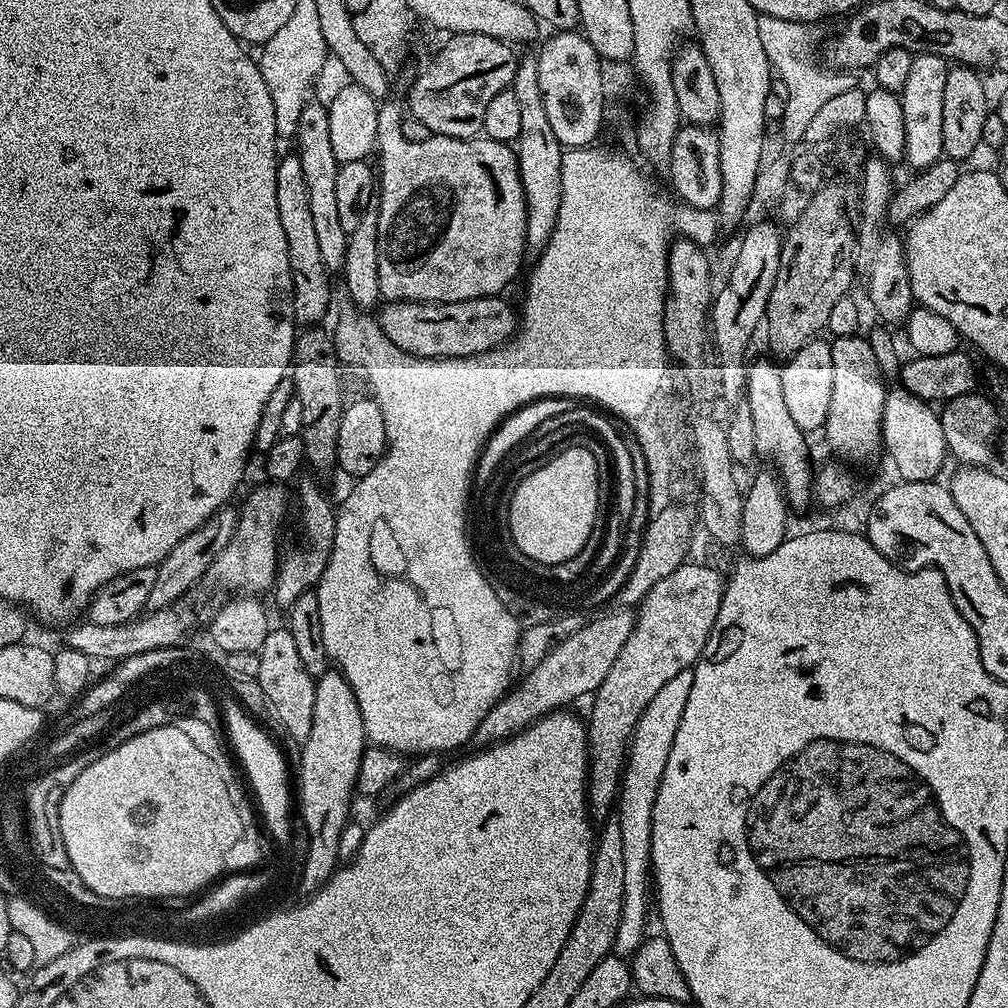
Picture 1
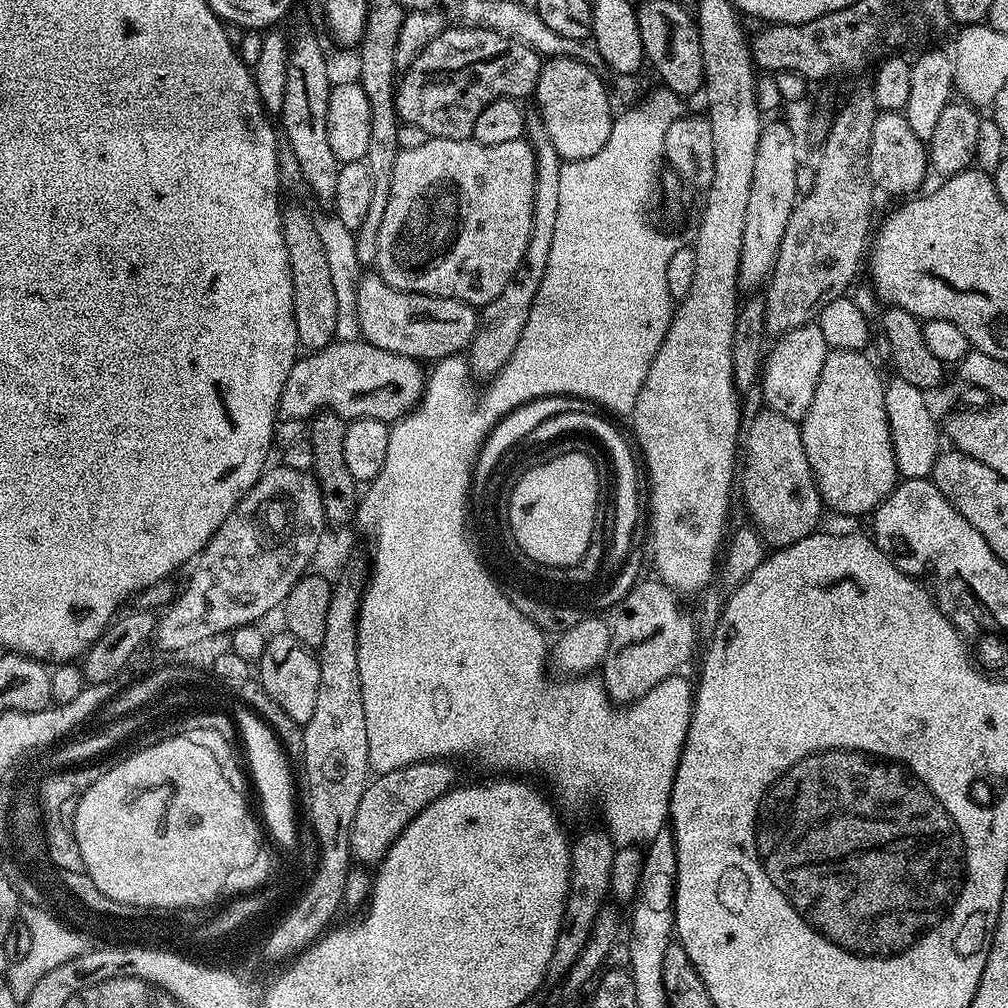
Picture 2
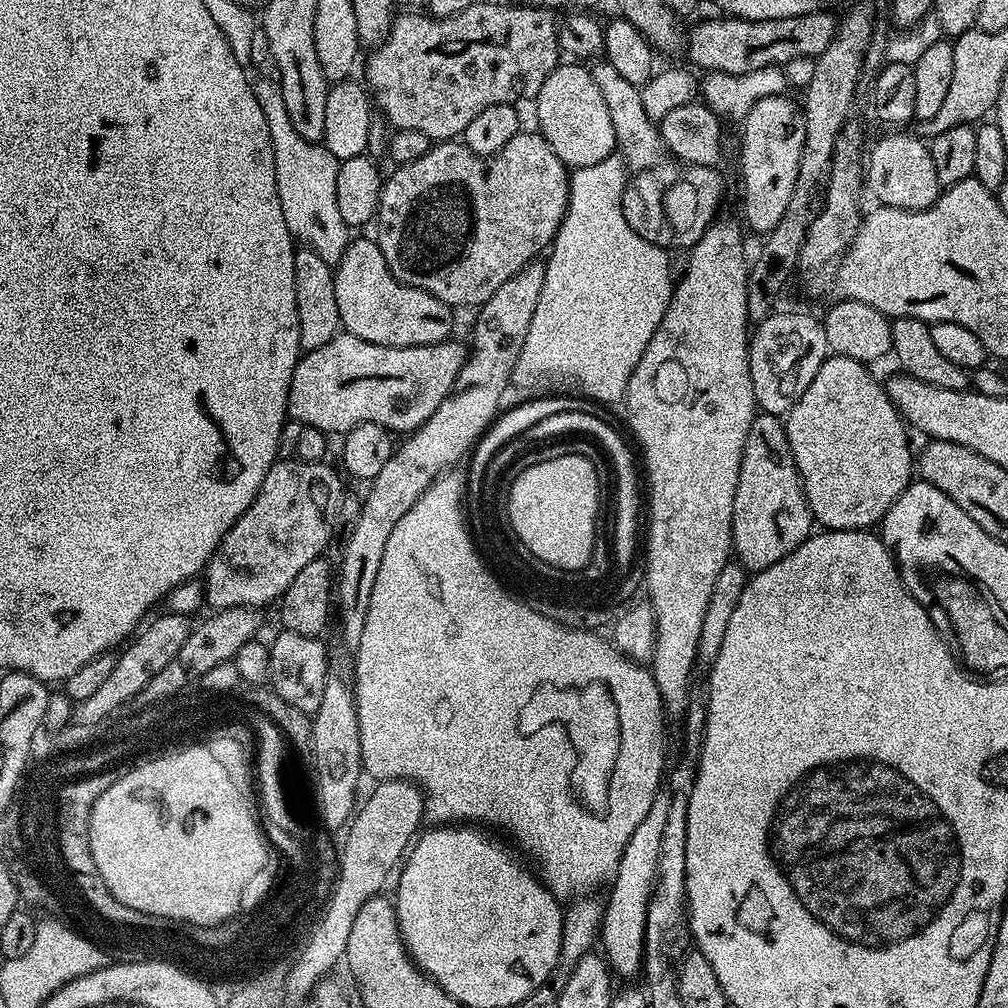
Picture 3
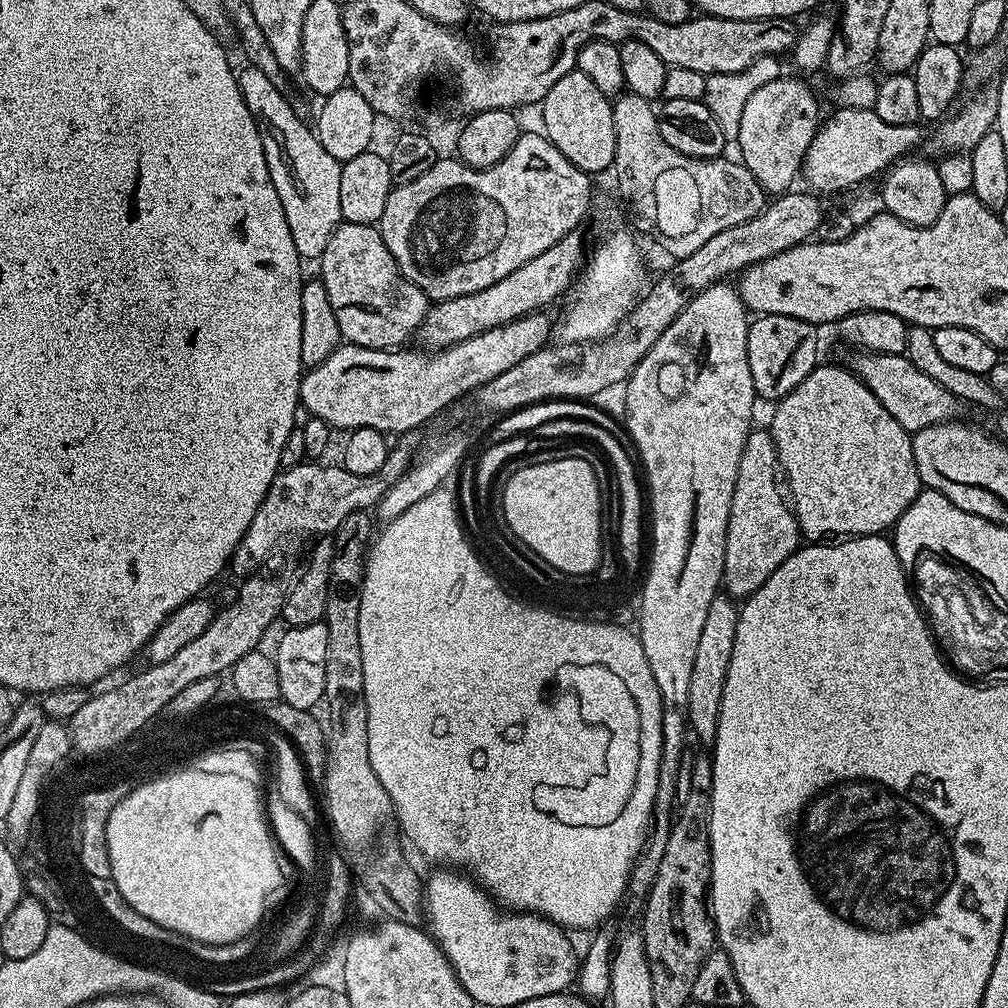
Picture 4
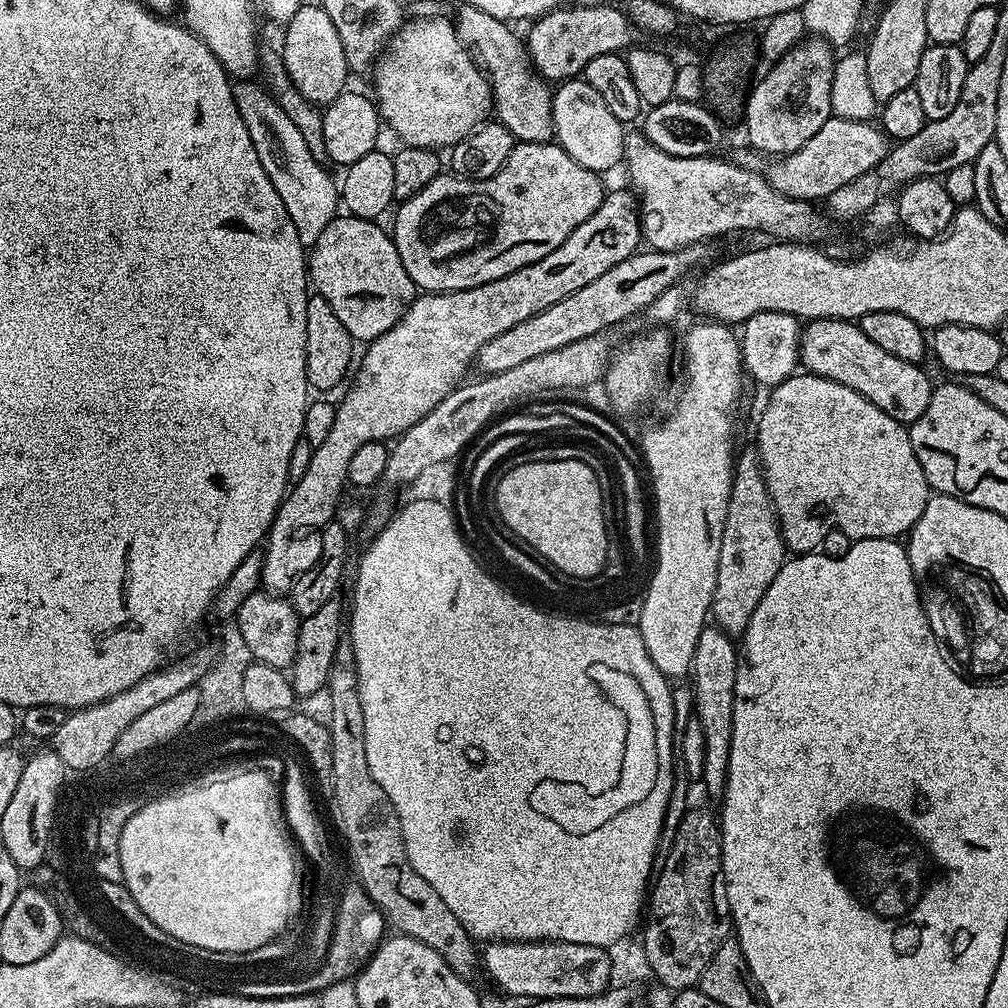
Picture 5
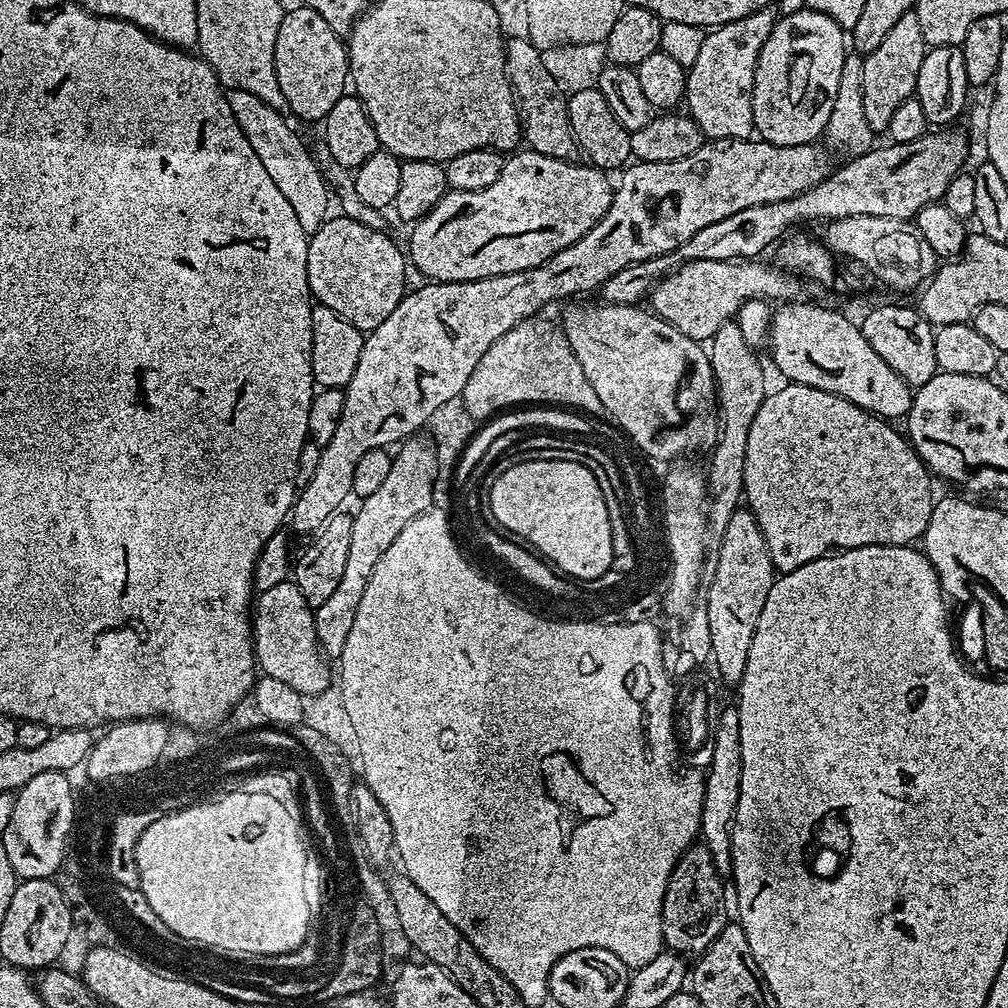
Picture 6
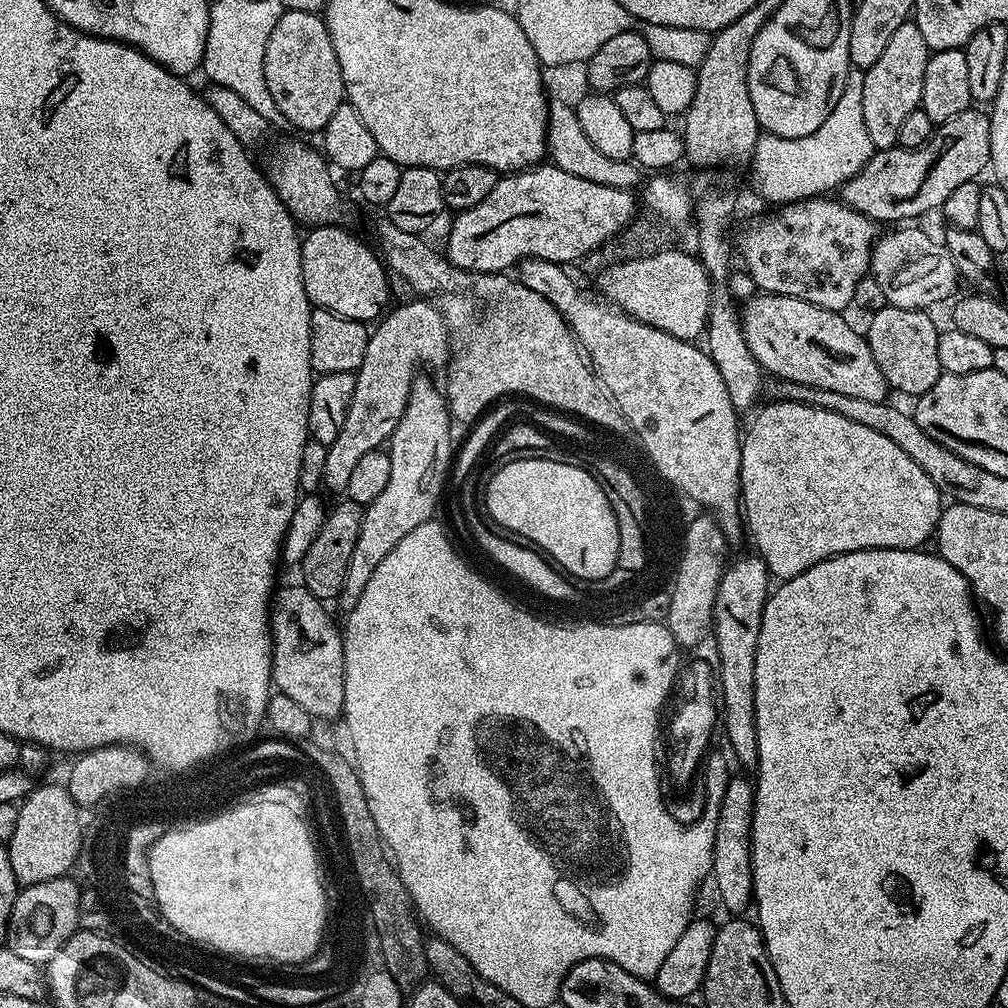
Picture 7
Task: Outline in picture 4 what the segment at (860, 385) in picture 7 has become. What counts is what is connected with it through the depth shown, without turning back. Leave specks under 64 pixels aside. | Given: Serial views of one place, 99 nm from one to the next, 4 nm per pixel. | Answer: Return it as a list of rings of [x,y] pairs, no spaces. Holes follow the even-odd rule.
[[[857,351],[856,356],[852,356],[846,361],[847,367],[864,385],[869,388],[882,402],[894,418],[909,434],[915,434],[926,426],[943,424],[944,421],[953,419],[957,415],[956,407],[958,401],[956,397],[950,395],[934,378],[922,374],[914,362],[910,362],[905,355],[895,356],[894,354],[878,354],[877,352]]]

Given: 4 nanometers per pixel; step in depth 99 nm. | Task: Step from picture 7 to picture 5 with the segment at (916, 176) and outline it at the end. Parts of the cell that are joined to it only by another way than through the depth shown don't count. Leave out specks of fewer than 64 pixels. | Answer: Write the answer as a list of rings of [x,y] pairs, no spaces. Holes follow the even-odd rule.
[[[703,243],[678,248],[675,252],[638,250],[630,258],[618,262],[618,266],[610,266],[606,274],[601,274],[594,278],[594,282],[582,286],[582,290],[574,290],[574,294],[562,298],[562,302],[554,302],[554,306],[534,314],[534,318],[526,318],[526,322],[510,326],[506,334],[490,338],[490,342],[482,346],[475,363],[478,368],[480,364],[484,376],[493,376],[499,372],[514,370],[514,366],[522,366],[522,362],[530,362],[530,358],[538,358],[538,354],[570,346],[570,342],[590,338],[599,332],[608,332],[615,324],[620,324],[631,316],[639,317],[645,308],[651,306],[654,298],[662,294],[662,290],[681,283],[691,268],[696,268],[703,262],[708,256],[708,248],[709,245]]]

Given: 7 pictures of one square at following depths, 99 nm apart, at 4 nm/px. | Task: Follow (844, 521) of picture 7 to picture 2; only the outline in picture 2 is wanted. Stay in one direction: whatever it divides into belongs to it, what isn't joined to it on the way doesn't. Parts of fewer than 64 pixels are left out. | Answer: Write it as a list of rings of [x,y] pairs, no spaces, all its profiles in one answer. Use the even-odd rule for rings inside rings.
[[[829,351],[808,413],[799,421],[802,446],[806,446],[820,499],[825,509],[833,508],[844,516],[875,513],[898,483],[884,401],[885,381],[866,357],[864,352]]]

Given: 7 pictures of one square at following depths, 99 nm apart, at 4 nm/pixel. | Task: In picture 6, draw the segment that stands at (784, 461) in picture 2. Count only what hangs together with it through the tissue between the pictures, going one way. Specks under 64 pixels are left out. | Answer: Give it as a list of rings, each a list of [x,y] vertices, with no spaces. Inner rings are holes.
[[[737,510],[726,525],[726,530],[718,538],[720,549],[716,552],[716,565],[712,568],[712,581],[708,584],[708,598],[703,601],[707,621],[710,624],[712,645],[711,663],[716,663],[720,676],[732,686],[739,685],[742,674],[746,674],[746,658],[750,658],[750,642],[754,642],[754,630],[758,626],[758,617],[762,614],[762,606],[766,606],[766,597],[770,594],[770,586],[776,581],[777,571],[772,565],[770,550],[766,550],[766,538],[762,538],[762,530],[754,514],[747,510]]]

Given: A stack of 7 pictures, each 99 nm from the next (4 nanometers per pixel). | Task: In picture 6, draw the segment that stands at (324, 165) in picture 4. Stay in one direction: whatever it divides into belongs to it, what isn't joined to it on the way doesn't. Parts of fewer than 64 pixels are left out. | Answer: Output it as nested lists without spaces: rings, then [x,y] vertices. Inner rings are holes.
[[[227,89],[226,95],[230,102],[230,114],[234,114],[234,122],[242,126],[242,134],[246,134],[250,146],[254,146],[254,154],[258,154],[262,166],[266,166],[266,174],[270,174],[274,186],[282,190],[286,202],[290,202],[302,230],[309,234],[317,232],[330,216],[330,191],[324,183],[309,145],[304,145],[299,134],[288,125],[287,115],[274,110],[261,98],[255,97],[249,91],[238,89]]]

